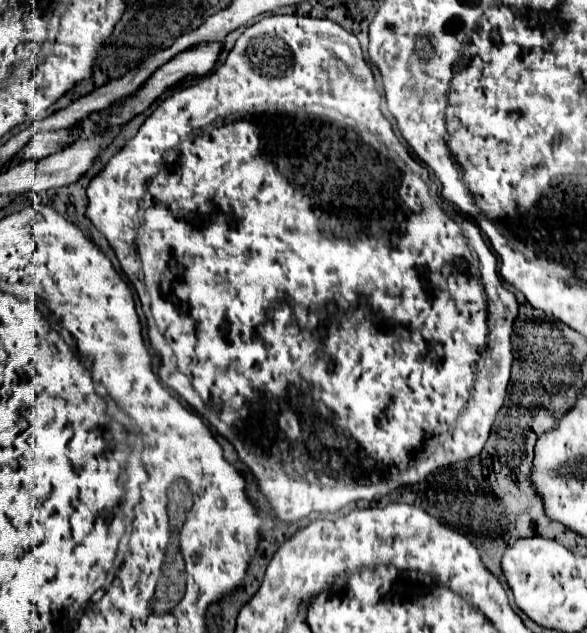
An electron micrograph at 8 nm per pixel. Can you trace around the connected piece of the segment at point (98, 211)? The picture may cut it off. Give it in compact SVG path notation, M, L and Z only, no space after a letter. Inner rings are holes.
M265 16L237 38L221 66L159 104L139 128L139 134L109 160L87 188L87 216L107 236L132 284L137 284L139 256L143 284L149 292L149 298L139 296L139 300L141 304L145 302L143 312L150 344L161 354L161 381L233 444L283 522L297 522L311 512L337 512L353 500L385 496L403 484L425 480L435 468L477 456L507 396L513 362L511 332L519 314L517 298L503 286L497 274L497 258L485 246L479 228L471 220L451 216L457 210L449 202L447 206L439 202L438 184L395 135L392 125L397 126L397 122L387 110L382 76L379 72L380 79L375 77L374 67L369 46L359 46L351 32L331 20ZM339 124L349 124L349 128L357 128L361 134L375 136L379 144L345 140Z

